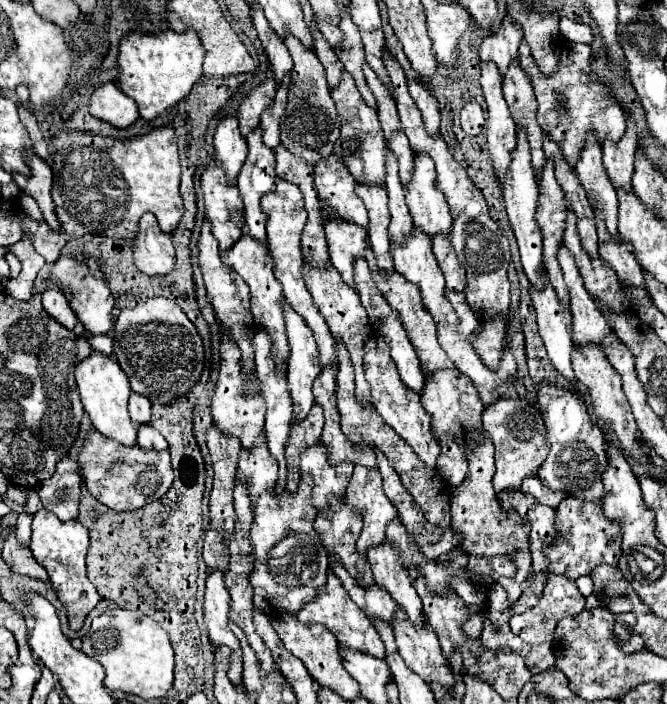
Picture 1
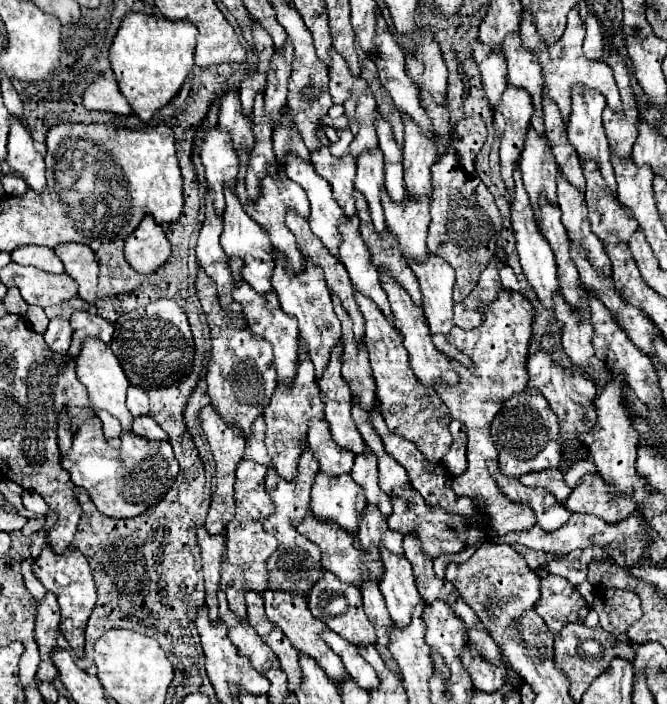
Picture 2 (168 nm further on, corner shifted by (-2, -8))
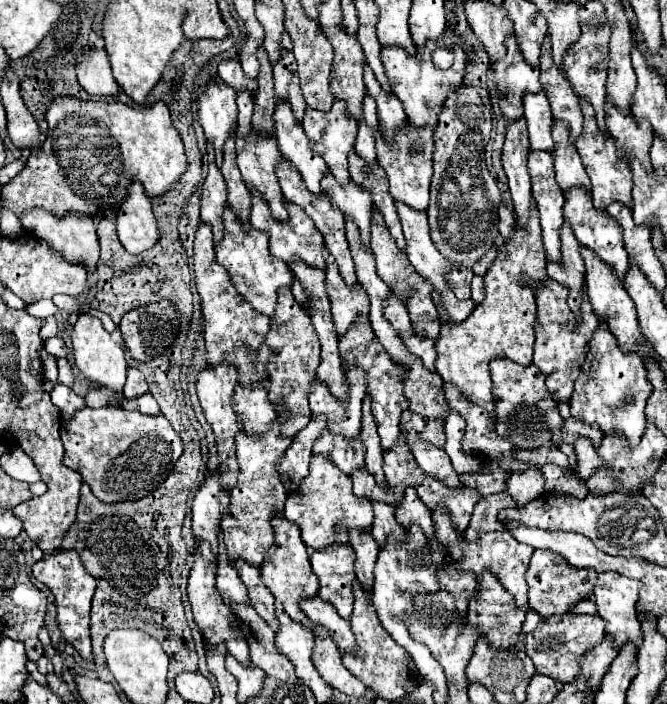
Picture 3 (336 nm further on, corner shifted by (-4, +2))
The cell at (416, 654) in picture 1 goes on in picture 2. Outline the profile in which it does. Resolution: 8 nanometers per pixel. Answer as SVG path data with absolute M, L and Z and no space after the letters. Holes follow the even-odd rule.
M381 548L381 562L385 568L379 590L387 602L387 610L397 628L407 628L413 608L421 602L411 564L405 556L393 556Z

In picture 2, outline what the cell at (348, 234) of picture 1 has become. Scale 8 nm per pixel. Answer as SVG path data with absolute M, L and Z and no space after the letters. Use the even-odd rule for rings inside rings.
M295 154L287 156L287 176L297 182L309 202L311 202L311 216L309 216L309 226L315 236L329 248L333 256L337 256L337 248L341 244L341 220L345 220L345 214L337 206L329 182L325 182L309 162L303 162Z

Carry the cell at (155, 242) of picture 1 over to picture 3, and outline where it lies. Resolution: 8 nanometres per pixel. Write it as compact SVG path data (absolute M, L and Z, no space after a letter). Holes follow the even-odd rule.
M131 182L131 186L127 186L127 198L121 202L117 212L117 234L123 248L131 254L141 254L159 240L151 200L139 182Z

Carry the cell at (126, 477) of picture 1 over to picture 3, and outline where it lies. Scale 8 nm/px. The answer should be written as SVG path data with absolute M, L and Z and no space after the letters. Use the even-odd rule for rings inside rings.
M85 406L77 410L73 418L61 424L61 440L65 446L65 466L77 470L91 486L91 492L107 504L147 496L171 474L183 452L181 438L163 414L143 416L121 406Z

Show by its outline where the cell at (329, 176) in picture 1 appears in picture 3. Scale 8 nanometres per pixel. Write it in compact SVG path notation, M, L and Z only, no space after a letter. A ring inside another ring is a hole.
M335 100L333 108L329 112L319 112L319 110L305 110L305 118L303 118L303 130L311 142L311 148L323 156L323 160L327 162L329 170L333 172L333 176L337 178L337 182L341 186L349 184L349 170L347 170L347 154L351 150L351 146L355 146L355 136L357 136L357 122L355 118L351 118L345 110L345 102Z

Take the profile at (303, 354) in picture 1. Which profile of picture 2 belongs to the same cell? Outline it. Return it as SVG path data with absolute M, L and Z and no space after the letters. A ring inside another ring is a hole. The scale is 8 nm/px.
M275 252L275 270L273 270L273 290L279 296L279 304L285 314L297 318L299 322L299 342L305 344L309 360L315 364L315 380L321 378L321 372L327 368L331 350L341 342L341 324L331 306L331 294L327 290L323 272L307 262L307 268L299 276L289 276L283 270L283 258Z

